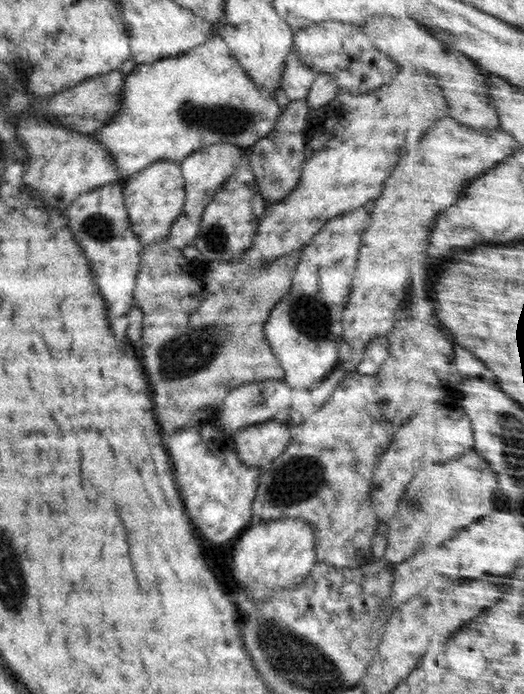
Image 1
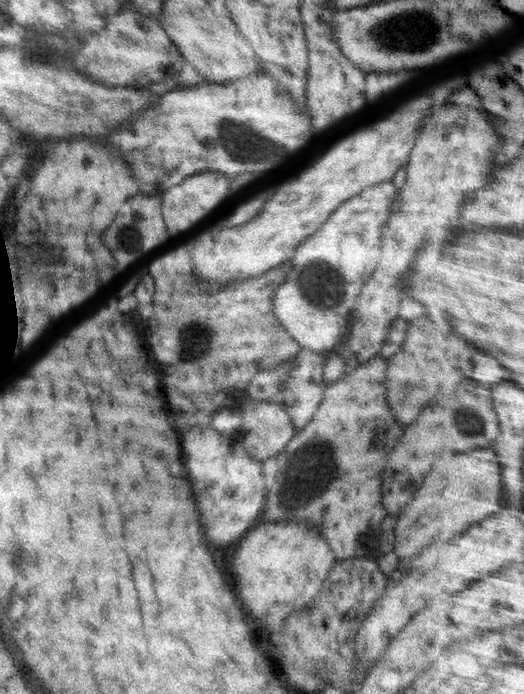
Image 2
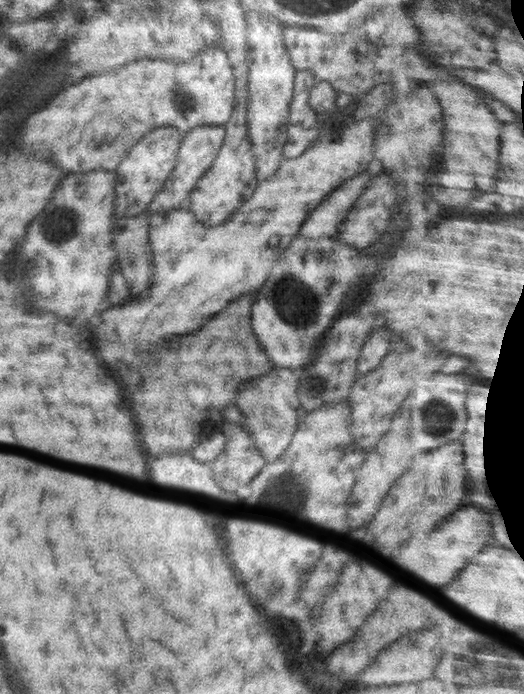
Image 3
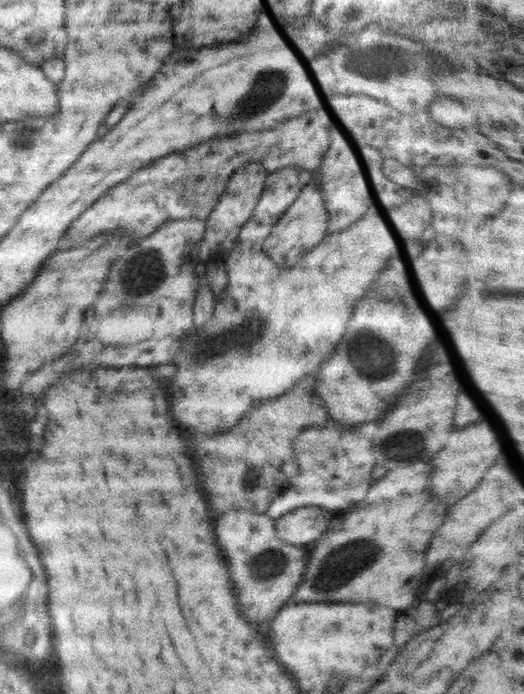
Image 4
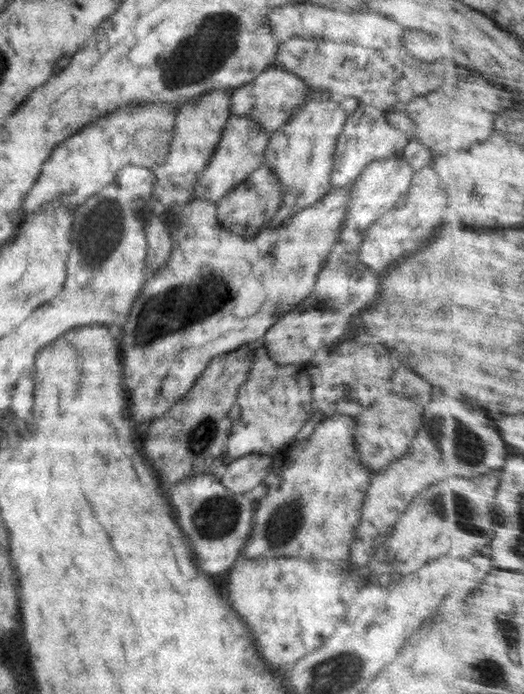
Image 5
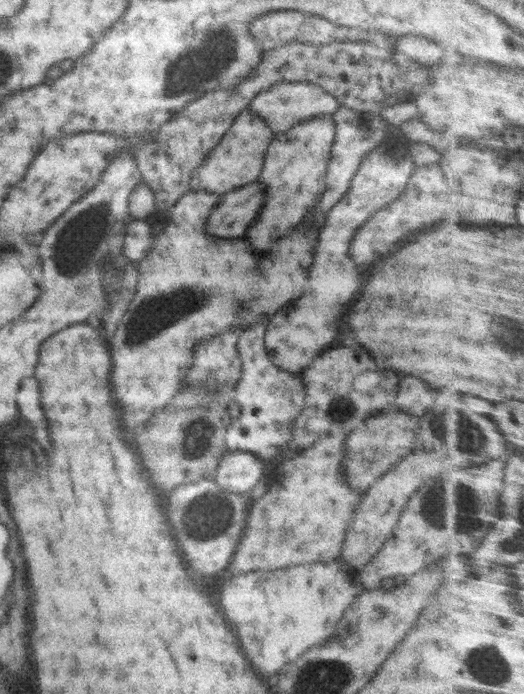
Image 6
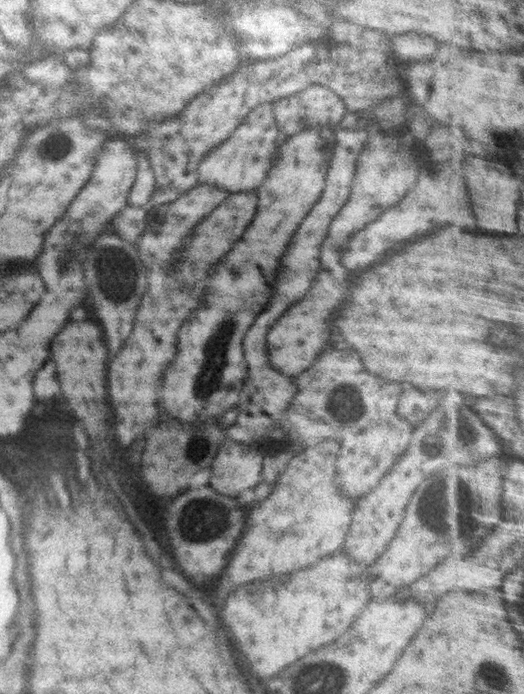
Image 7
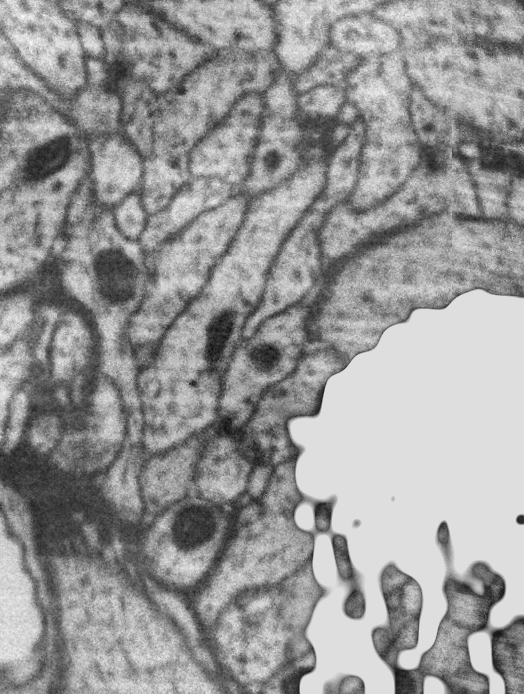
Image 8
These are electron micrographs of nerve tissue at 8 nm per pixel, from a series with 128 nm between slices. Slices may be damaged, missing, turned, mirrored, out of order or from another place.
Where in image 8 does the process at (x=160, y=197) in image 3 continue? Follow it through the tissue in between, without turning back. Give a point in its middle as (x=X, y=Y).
(x=225, y=153)

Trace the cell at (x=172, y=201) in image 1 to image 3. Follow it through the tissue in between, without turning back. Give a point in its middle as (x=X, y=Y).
(x=151, y=161)

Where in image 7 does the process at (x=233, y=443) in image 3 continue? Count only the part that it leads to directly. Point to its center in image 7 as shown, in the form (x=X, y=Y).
(x=237, y=467)

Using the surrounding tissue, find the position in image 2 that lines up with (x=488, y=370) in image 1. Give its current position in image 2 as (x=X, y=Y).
(x=509, y=362)

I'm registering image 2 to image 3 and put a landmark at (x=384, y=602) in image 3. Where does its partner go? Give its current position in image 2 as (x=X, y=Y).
(x=386, y=659)

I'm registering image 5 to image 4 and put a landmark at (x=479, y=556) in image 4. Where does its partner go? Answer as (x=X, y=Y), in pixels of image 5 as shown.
(x=418, y=525)

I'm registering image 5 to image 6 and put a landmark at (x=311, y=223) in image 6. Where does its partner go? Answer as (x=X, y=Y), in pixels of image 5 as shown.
(x=314, y=226)

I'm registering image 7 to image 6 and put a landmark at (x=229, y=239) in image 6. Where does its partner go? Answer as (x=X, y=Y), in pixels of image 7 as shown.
(x=232, y=238)

